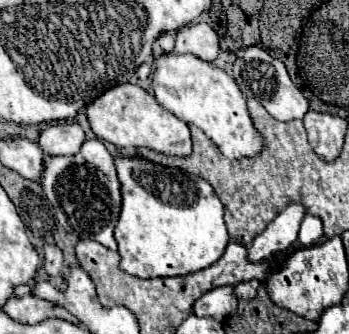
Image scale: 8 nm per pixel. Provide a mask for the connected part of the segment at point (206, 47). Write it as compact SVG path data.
M208 24L184 26L176 32L176 52L190 52L206 62L216 60L218 56L218 36Z

